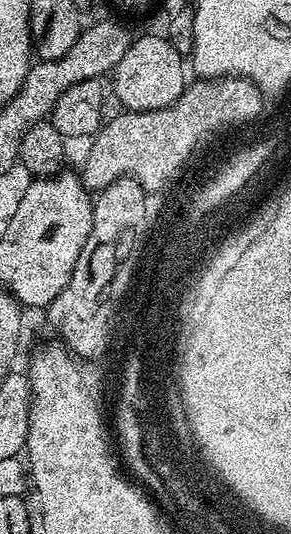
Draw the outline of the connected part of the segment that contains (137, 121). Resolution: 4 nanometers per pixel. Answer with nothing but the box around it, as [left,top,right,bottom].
[79,76,257,194]

